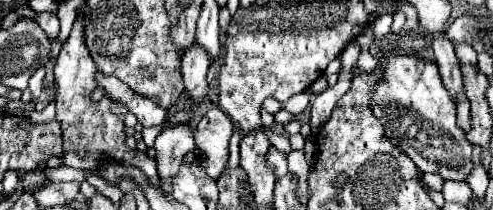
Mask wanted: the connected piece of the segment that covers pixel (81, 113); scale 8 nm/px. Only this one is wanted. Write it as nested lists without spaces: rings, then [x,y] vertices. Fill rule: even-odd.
[[[77,17],[73,31],[71,31],[67,43],[61,47],[61,55],[55,65],[55,83],[59,87],[57,121],[61,123],[61,133],[63,133],[63,155],[61,155],[63,165],[75,167],[75,169],[95,169],[95,167],[99,167],[99,161],[103,157],[111,157],[119,163],[139,167],[147,175],[147,179],[151,179],[151,183],[155,183],[159,187],[159,183],[157,183],[159,175],[155,175],[155,169],[151,169],[151,165],[155,165],[153,163],[155,159],[147,157],[145,153],[141,153],[137,149],[129,149],[125,145],[125,135],[121,135],[123,117],[111,113],[111,105],[115,101],[109,97],[103,97],[99,103],[91,103],[91,93],[97,87],[95,73],[97,73],[97,67],[83,43],[83,19]]]

